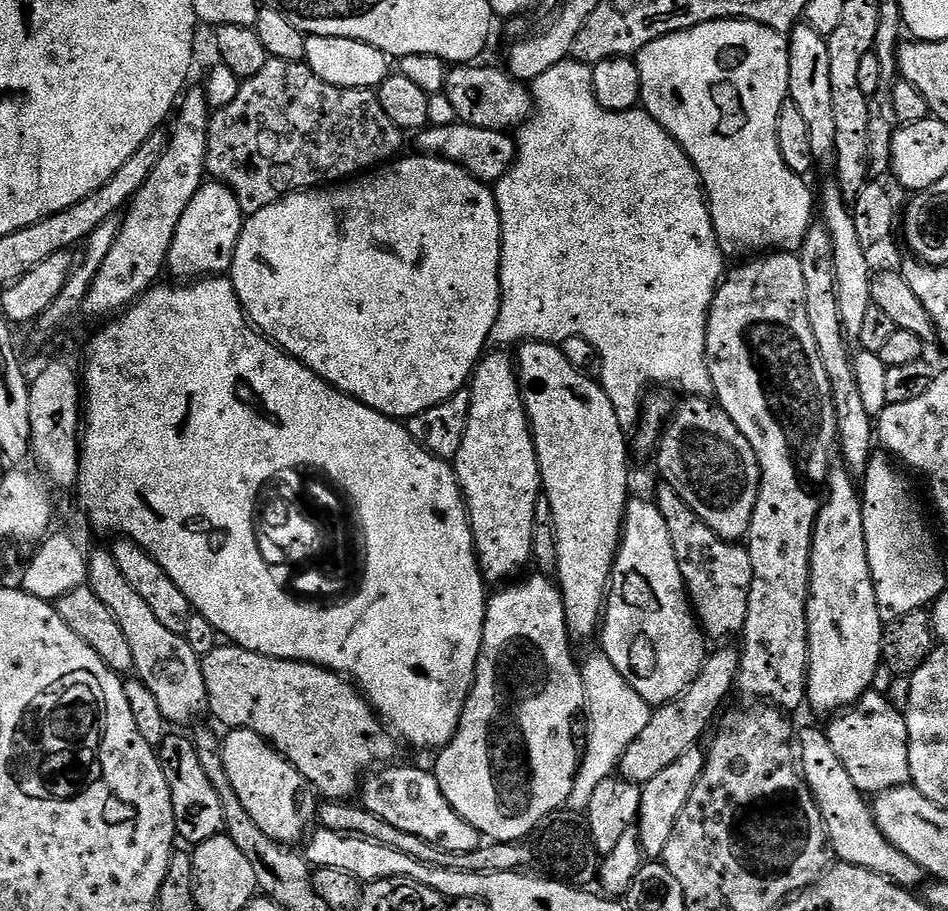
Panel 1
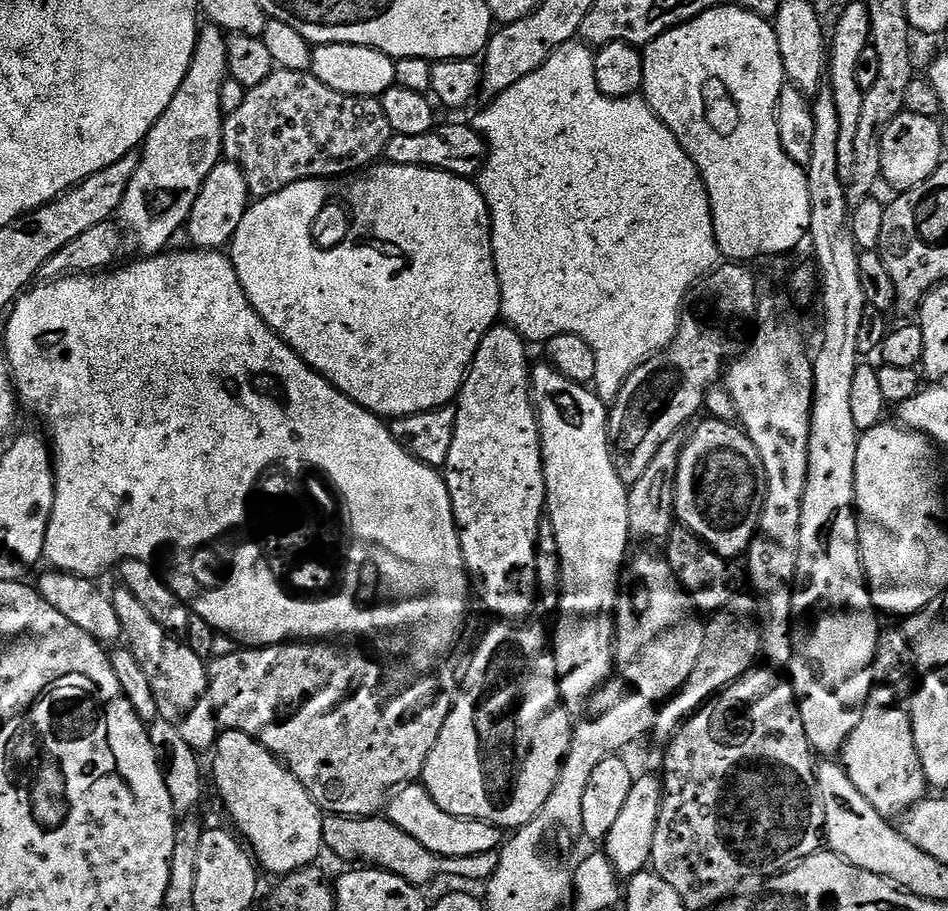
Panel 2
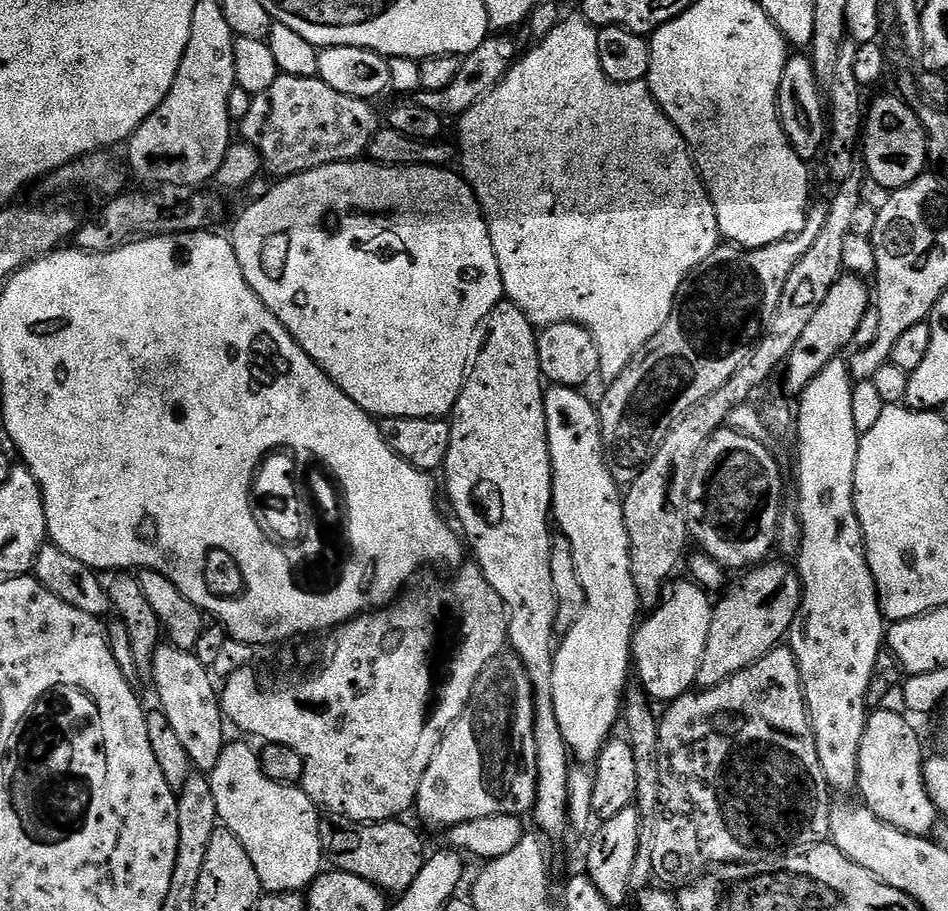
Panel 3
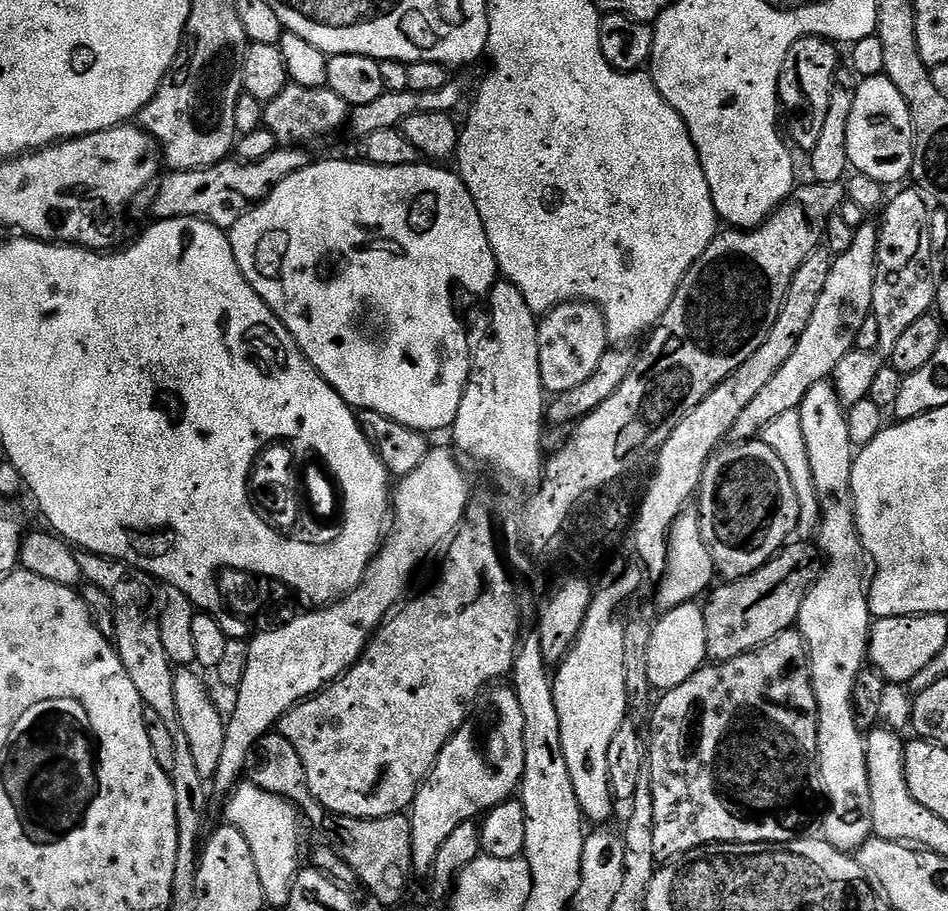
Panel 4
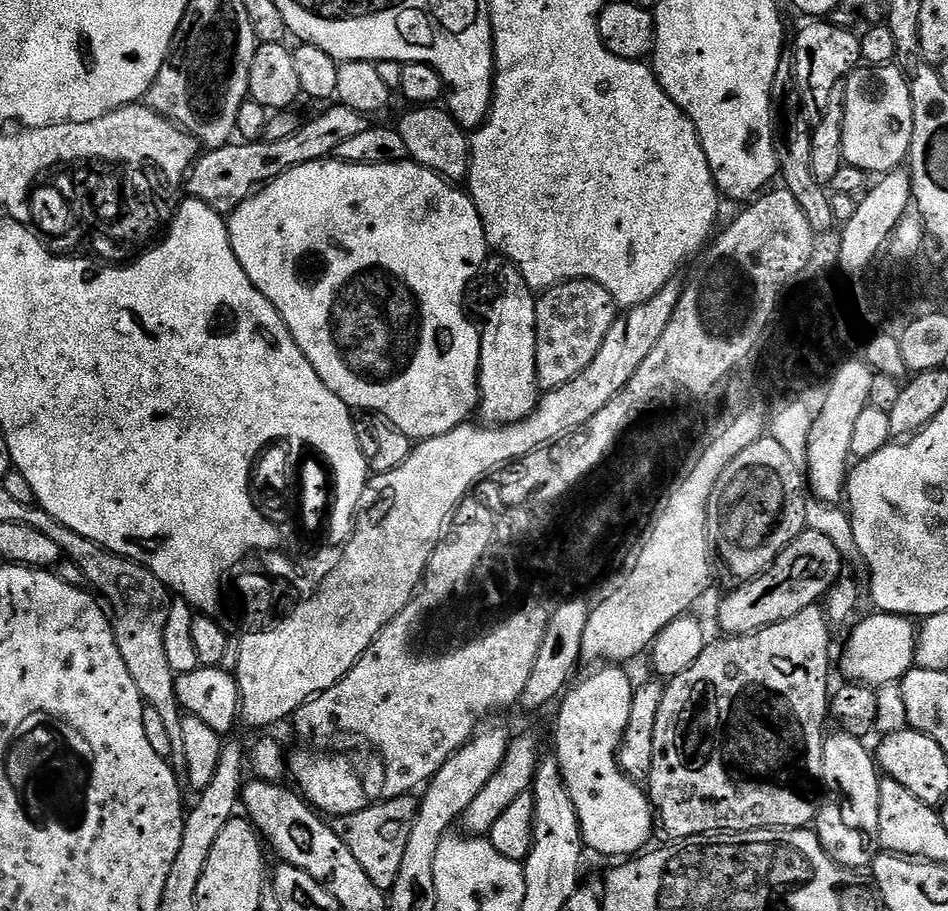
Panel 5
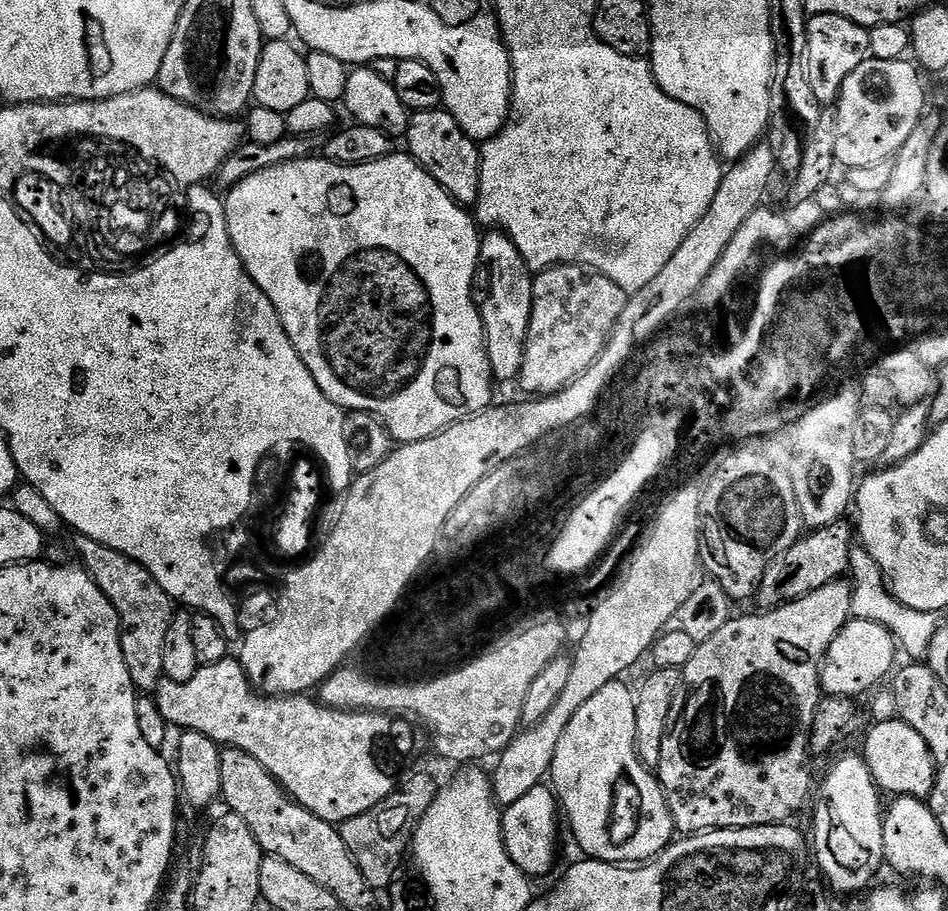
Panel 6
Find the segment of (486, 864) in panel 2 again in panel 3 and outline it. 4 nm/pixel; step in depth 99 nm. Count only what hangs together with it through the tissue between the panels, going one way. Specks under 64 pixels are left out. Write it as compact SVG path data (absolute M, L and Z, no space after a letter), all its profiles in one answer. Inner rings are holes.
M403 819L381 820L379 824L349 827L349 832L336 832L326 840L326 860L333 869L358 874L385 894L399 894L418 878L426 859L420 836ZM332 863L332 864L331 864ZM393 892L393 893L392 893Z

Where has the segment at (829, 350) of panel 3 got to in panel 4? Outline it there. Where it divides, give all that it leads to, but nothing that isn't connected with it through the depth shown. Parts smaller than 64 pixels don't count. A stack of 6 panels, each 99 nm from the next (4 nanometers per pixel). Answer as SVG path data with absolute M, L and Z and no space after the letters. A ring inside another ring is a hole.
M866 222L861 228L856 229L854 242L850 242L850 250L846 250L846 254L833 259L830 275L826 278L826 290L822 290L822 295L818 297L818 306L814 306L814 315L810 318L810 326L806 326L806 331L802 334L802 342L798 342L798 347L794 349L794 354L790 354L789 360L782 365L782 370L778 370L778 374L774 374L774 378L768 385L750 401L750 406L742 410L738 422L734 422L731 435L733 441L755 440L763 433L767 424L774 422L774 418L797 411L806 398L806 394L810 394L810 386L818 386L818 382L828 380L832 371L838 366L838 362L842 362L842 358L846 358L846 354L856 348L858 330L861 329L866 318L872 315L872 299L876 281L876 247L879 237L877 225Z

